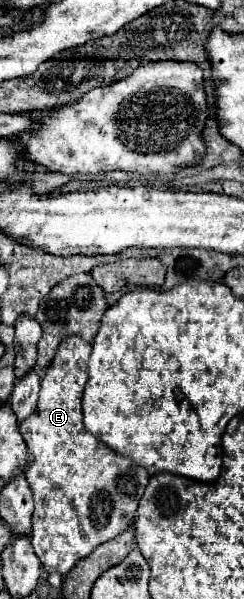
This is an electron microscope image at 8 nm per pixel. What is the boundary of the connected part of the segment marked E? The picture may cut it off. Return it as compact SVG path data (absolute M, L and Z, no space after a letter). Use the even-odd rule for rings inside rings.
M81 336L65 338L41 378L35 412L19 424L19 432L33 458L25 474L35 498L31 544L43 568L61 576L99 544L113 540L135 522L139 500L149 482L143 466L113 452L83 426L81 396L87 382L89 354L91 342Z

